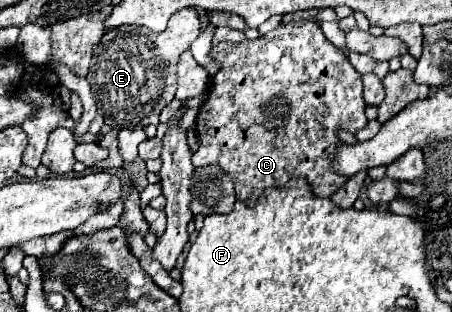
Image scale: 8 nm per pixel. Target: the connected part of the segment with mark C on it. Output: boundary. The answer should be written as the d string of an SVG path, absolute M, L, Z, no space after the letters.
M300 19L300 21L294 21L290 25L276 27L268 35L262 35L262 37L258 37L254 41L244 39L240 43L218 43L218 45L212 47L210 59L214 63L222 65L222 67L214 75L210 75L208 99L202 103L200 113L196 117L196 133L198 133L198 139L200 139L200 147L192 155L192 165L194 167L216 165L230 181L234 181L236 199L244 201L246 205L250 205L252 201L256 201L256 197L260 197L260 193L264 193L266 189L270 189L270 187L284 187L294 177L304 177L308 181L310 189L312 189L312 195L316 195L316 197L330 197L342 185L342 181L346 181L346 177L334 175L334 171L332 171L332 159L334 159L334 153L336 153L336 145L342 141L336 136L336 127L354 133L354 131L360 131L362 127L366 127L366 123L368 123L368 119L364 115L366 103L362 99L362 77L350 65L350 61L346 59L346 53L342 49L336 49L332 43L328 43L326 37L322 35L322 29L316 23Z

